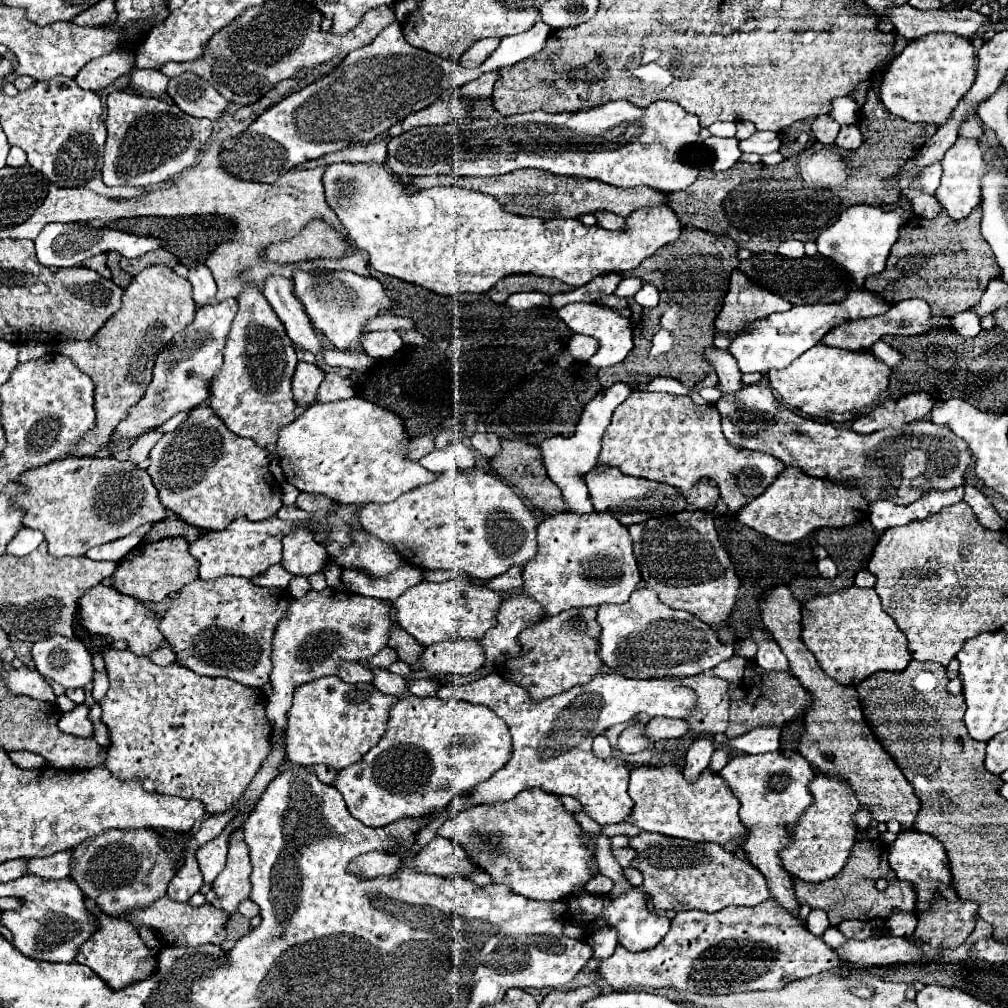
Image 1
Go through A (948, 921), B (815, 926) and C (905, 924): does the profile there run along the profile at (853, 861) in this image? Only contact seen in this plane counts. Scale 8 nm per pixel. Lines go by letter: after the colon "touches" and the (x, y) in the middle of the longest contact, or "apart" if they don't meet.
A: touches (901, 879)
B: touches (825, 912)
C: touches (897, 910)

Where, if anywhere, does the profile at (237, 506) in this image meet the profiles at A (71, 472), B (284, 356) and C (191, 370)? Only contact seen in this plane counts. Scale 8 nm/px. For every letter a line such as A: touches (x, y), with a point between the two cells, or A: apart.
A: touches (157, 492)
B: touches (231, 430)
C: touches (198, 404)

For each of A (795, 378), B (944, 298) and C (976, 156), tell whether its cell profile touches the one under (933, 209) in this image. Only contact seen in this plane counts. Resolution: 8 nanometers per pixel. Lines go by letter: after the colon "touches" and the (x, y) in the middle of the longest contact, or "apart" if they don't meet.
A: apart
B: touches (928, 219)
C: touches (938, 200)

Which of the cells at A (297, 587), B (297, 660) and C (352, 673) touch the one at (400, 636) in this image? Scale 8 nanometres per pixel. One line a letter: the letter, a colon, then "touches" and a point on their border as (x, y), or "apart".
A: apart
B: touches (388, 633)
C: apart

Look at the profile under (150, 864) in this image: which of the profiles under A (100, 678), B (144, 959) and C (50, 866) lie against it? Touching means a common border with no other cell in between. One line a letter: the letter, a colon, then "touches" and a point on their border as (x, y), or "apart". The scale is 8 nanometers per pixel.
A: apart
B: touches (109, 915)
C: touches (69, 862)

